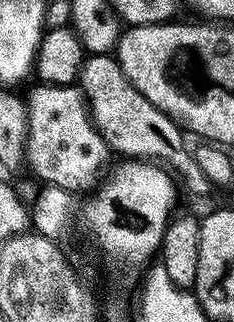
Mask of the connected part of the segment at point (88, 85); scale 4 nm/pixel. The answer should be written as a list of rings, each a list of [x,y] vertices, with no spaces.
[[[86,55],[79,77],[79,87],[85,95],[94,126],[114,153],[122,152],[122,157],[161,165],[180,181],[183,188],[185,183],[186,190],[193,196],[205,196],[211,192],[206,175],[203,170],[199,170],[199,162],[195,162],[188,147],[185,149],[186,137],[182,129],[178,128],[170,116],[163,114],[163,110],[151,106],[151,102],[147,102],[147,98],[143,98],[143,94],[135,90],[135,86],[131,86],[127,74],[123,74],[119,66],[116,55]]]

